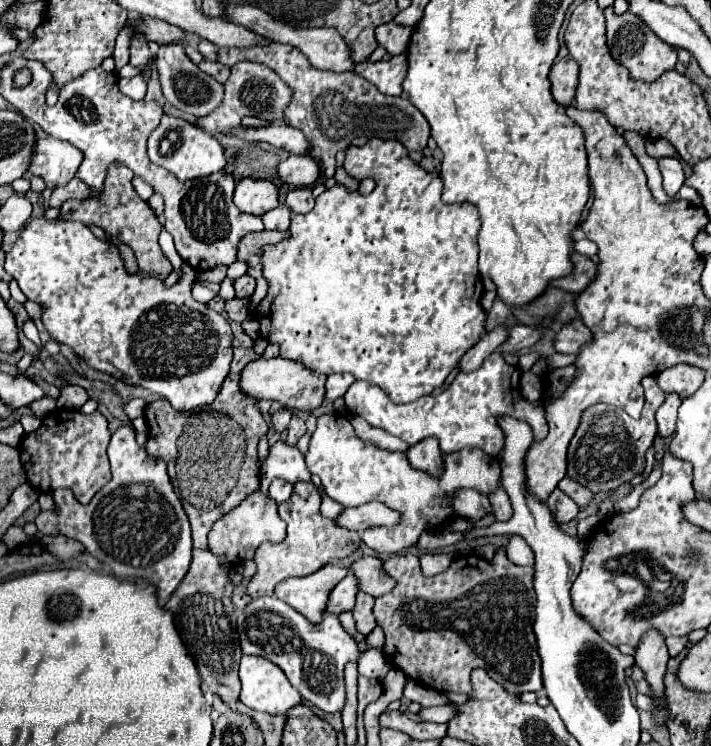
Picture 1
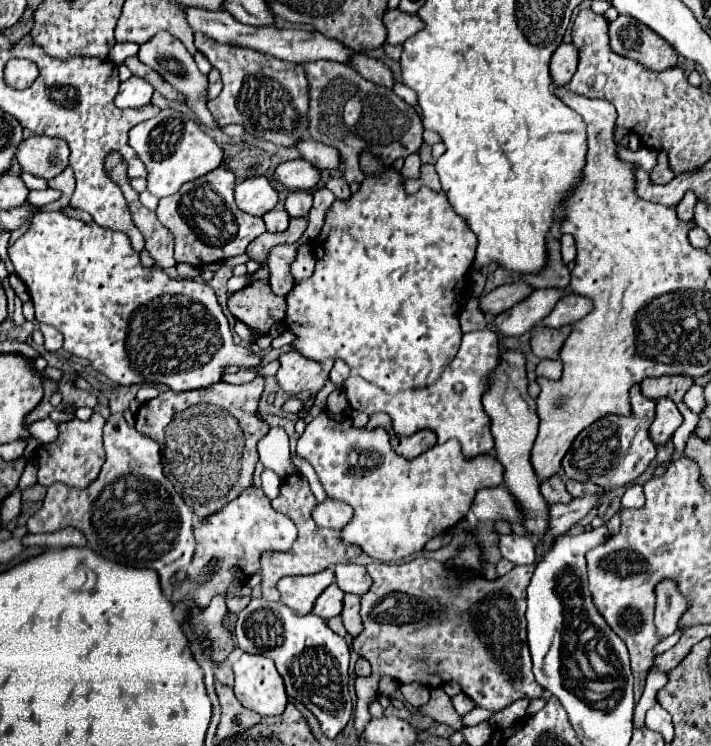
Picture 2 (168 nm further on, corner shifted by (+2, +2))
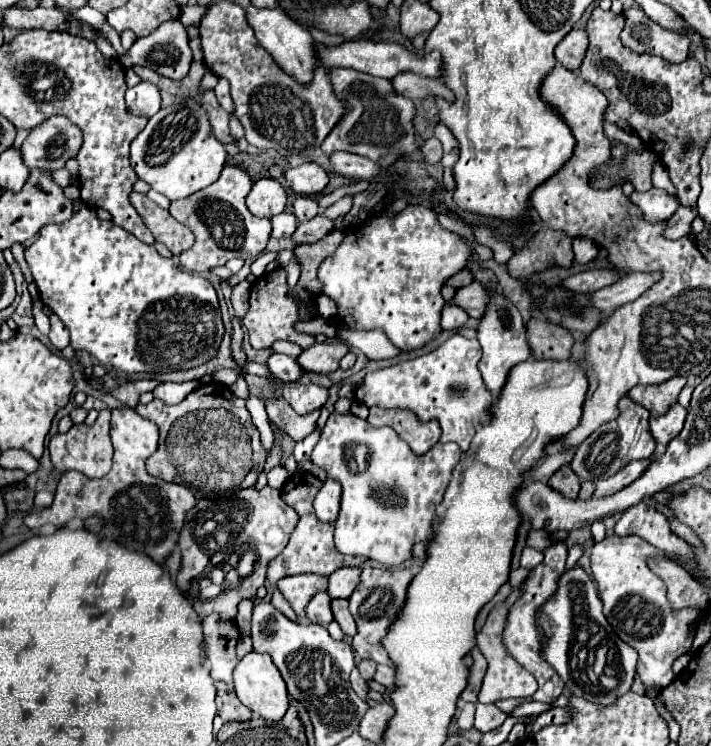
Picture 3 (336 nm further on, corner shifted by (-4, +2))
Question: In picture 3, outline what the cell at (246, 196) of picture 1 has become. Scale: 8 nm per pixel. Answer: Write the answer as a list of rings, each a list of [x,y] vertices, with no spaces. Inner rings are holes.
[[[262,178],[262,180],[254,182],[254,186],[246,198],[246,204],[254,216],[272,218],[272,216],[284,212],[286,192],[276,180]]]

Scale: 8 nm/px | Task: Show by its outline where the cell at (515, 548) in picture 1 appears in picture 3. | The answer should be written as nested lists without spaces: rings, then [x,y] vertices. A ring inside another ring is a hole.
[[[526,546],[524,550],[522,550],[522,556],[520,556],[520,566],[524,566],[524,568],[534,568],[534,566],[538,566],[538,562],[542,560],[542,552],[540,550],[536,550],[536,548],[530,548],[530,546]]]

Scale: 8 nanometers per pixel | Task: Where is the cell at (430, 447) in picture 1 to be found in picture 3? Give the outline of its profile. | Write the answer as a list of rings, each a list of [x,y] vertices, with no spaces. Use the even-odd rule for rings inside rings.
[[[378,406],[370,408],[368,422],[372,426],[386,424],[398,432],[402,440],[412,448],[414,454],[424,454],[428,452],[438,440],[440,440],[440,426],[438,422],[430,420],[426,424],[420,424],[414,414],[408,410],[382,410]]]

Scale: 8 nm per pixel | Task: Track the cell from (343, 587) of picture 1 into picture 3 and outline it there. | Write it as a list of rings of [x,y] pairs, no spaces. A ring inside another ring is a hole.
[[[326,592],[316,594],[310,604],[306,606],[306,616],[310,622],[318,622],[318,624],[330,624],[334,620],[332,610],[330,610],[330,602],[332,598]]]

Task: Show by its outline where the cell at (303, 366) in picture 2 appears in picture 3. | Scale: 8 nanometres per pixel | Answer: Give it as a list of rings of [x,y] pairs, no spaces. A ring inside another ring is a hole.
[[[314,344],[298,356],[298,364],[308,374],[332,374],[338,370],[342,356],[348,352],[344,344]]]

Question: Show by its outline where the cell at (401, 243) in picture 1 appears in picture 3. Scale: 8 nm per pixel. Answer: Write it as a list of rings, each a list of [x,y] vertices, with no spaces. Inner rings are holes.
[[[416,204],[392,218],[374,216],[372,222],[362,224],[362,230],[346,230],[338,250],[326,262],[322,262],[318,278],[322,282],[322,294],[332,298],[338,306],[342,326],[350,330],[384,330],[388,340],[398,350],[402,350],[402,354],[410,354],[424,348],[442,334],[440,312],[444,308],[444,298],[440,290],[446,280],[466,268],[470,260],[472,250],[468,242],[458,234],[442,228],[430,206]]]

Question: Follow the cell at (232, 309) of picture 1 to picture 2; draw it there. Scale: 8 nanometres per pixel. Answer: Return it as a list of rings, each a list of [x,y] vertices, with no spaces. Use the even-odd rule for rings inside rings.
[[[254,282],[228,298],[228,310],[242,320],[258,338],[268,334],[270,326],[284,320],[284,300],[272,294],[270,284]]]

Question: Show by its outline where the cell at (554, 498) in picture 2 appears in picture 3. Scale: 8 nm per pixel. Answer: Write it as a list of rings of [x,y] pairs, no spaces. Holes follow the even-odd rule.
[[[562,466],[558,472],[554,472],[548,480],[548,486],[556,492],[560,492],[562,496],[574,500],[578,496],[580,490],[580,478],[570,470],[570,466]]]

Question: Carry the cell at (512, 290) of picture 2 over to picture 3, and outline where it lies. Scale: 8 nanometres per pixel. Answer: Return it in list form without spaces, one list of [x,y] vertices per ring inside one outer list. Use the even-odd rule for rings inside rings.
[[[472,282],[464,288],[460,288],[456,292],[456,296],[452,298],[452,304],[458,304],[458,306],[466,308],[466,312],[472,318],[482,318],[488,302],[490,302],[490,294],[488,294],[486,284],[482,284],[482,282]]]

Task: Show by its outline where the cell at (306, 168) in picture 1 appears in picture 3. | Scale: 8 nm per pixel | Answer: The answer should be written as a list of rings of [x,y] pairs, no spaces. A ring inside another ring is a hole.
[[[312,162],[290,168],[284,174],[284,178],[296,194],[318,194],[328,184],[328,174],[324,172],[324,168],[318,164],[312,164]]]

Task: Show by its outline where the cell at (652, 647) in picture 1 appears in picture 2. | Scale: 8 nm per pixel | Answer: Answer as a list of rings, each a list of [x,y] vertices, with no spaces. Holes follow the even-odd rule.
[[[660,580],[656,584],[656,630],[660,636],[670,636],[678,630],[678,622],[688,610],[688,600],[676,590],[676,582]]]

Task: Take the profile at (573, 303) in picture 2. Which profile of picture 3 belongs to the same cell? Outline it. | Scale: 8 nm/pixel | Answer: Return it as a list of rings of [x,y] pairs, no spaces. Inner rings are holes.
[[[628,274],[626,278],[620,278],[612,286],[596,290],[590,298],[590,306],[602,312],[612,312],[614,308],[638,298],[656,280],[658,280],[658,274]]]

